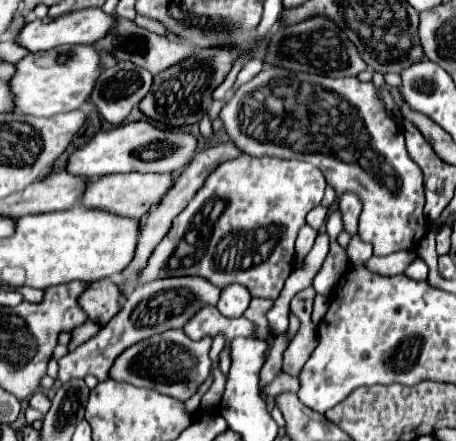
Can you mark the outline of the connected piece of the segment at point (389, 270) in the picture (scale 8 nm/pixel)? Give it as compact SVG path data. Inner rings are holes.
M396 251L392 255L384 257L372 257L368 263L368 269L378 275L398 275L404 273L406 267L416 259L414 251Z

